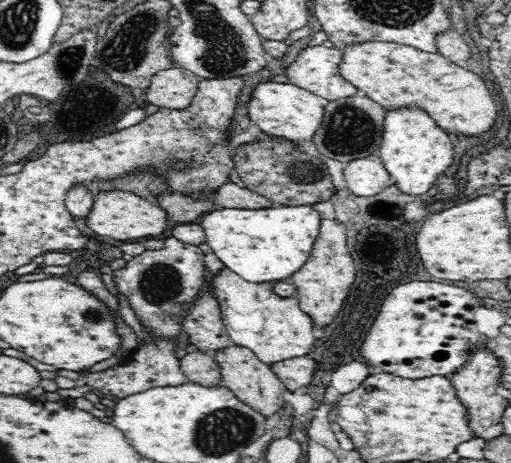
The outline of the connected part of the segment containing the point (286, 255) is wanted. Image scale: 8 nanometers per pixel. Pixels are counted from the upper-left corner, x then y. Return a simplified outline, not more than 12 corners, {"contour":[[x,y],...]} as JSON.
{"contour":[[310,204],[204,214],[205,243],[246,280],[288,280],[322,217]]}

